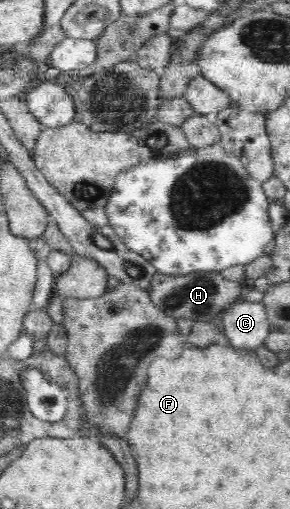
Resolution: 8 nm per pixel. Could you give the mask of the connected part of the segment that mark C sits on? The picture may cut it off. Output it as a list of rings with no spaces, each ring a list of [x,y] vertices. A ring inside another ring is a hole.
[[[243,299],[231,304],[222,317],[222,332],[227,344],[245,351],[264,345],[266,337],[273,330],[270,319],[262,302]]]

